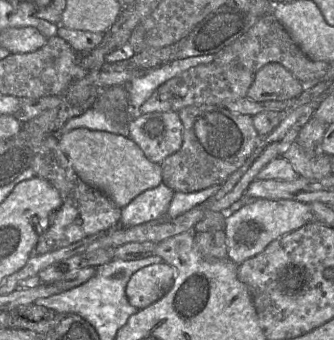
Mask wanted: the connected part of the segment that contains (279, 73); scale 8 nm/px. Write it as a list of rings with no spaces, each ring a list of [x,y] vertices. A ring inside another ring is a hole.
[[[268,63],[255,73],[247,97],[255,102],[287,101],[303,92],[296,77],[279,63]]]

